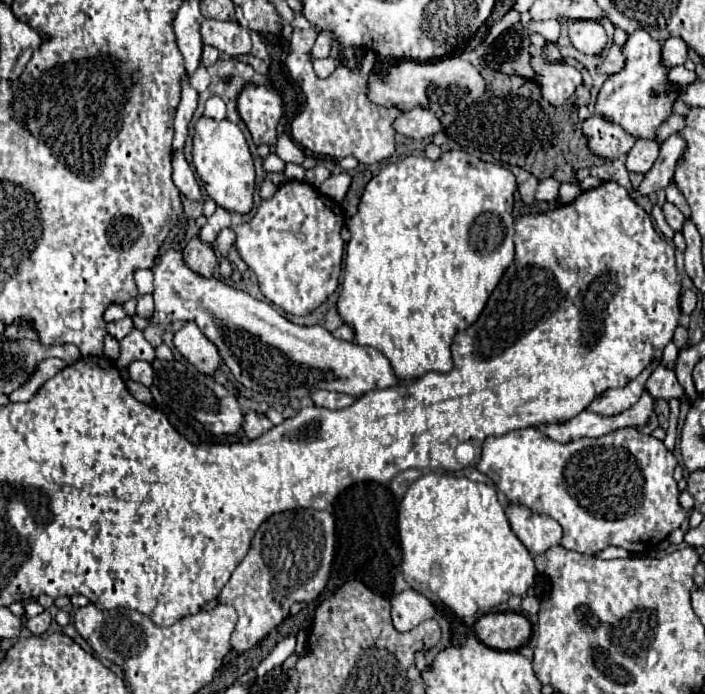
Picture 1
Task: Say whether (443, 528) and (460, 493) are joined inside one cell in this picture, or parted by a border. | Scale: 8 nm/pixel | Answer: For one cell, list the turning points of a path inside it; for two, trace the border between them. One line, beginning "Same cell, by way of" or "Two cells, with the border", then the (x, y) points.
Same cell, by way of (449, 511)

